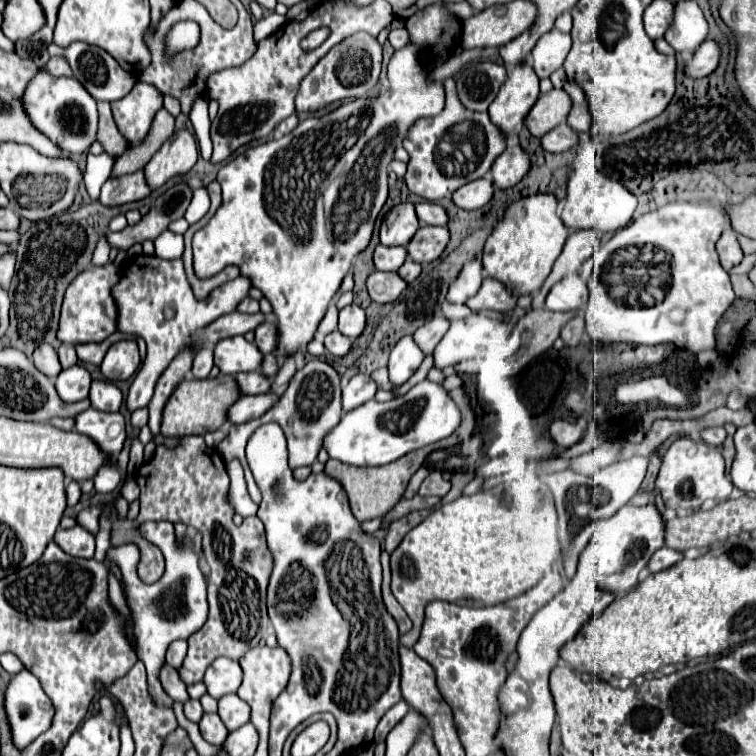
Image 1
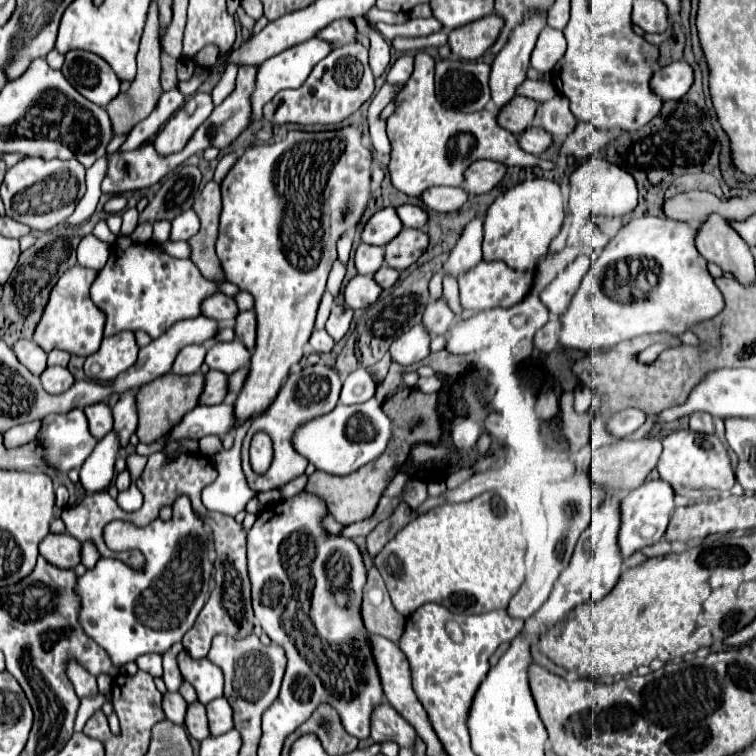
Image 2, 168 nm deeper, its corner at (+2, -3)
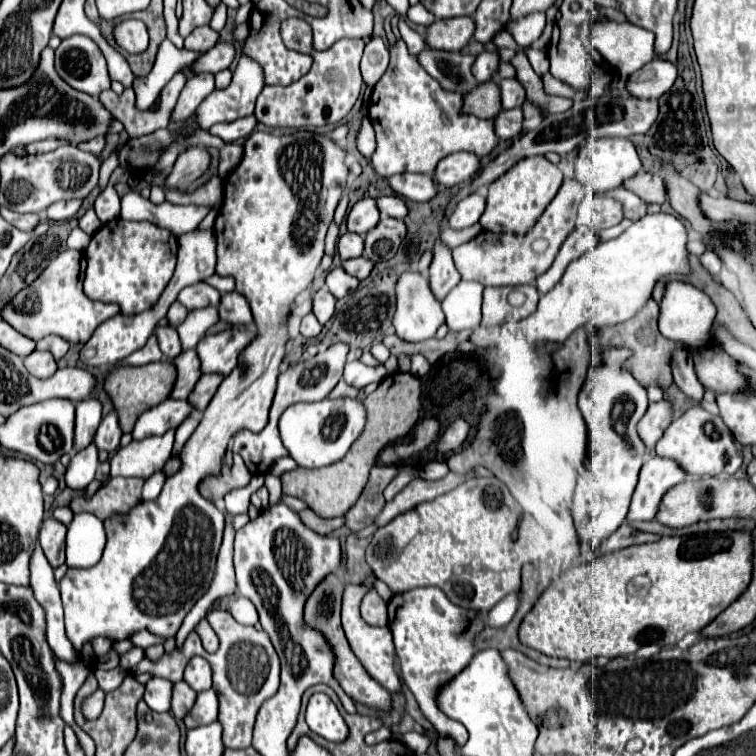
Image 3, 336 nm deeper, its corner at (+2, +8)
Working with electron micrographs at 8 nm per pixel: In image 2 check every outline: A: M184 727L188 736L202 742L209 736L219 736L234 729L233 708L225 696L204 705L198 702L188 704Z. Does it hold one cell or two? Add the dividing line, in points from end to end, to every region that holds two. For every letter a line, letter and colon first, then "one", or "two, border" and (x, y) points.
A: two, border (206, 705), (205, 714), (211, 734)

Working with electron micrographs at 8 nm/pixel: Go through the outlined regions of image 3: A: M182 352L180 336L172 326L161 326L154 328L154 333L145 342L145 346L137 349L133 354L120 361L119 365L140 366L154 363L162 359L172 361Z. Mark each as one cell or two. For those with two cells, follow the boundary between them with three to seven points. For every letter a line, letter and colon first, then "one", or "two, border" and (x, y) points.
A: two, border (153, 335), (159, 347), (163, 358)

